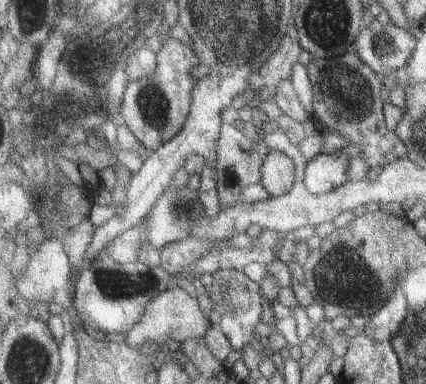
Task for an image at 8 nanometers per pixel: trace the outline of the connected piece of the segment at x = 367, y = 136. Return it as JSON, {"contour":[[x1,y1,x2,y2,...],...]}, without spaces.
{"contour":[[358,54,344,58,306,58,306,67,315,92,314,122,318,121,324,131,334,130,347,141,354,143,362,151,362,156,375,174,382,166,407,157,408,147,394,132,388,130,384,118,384,82,379,74,370,68]]}

